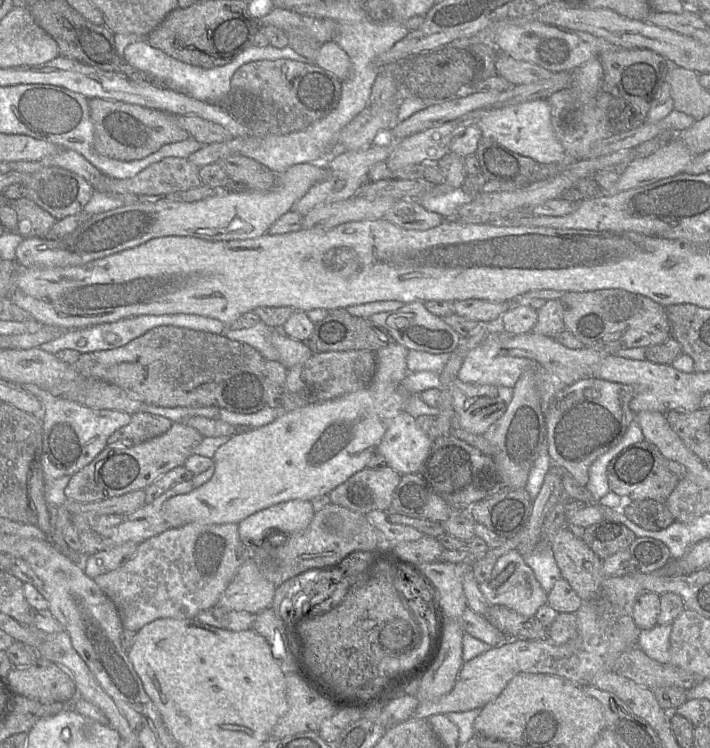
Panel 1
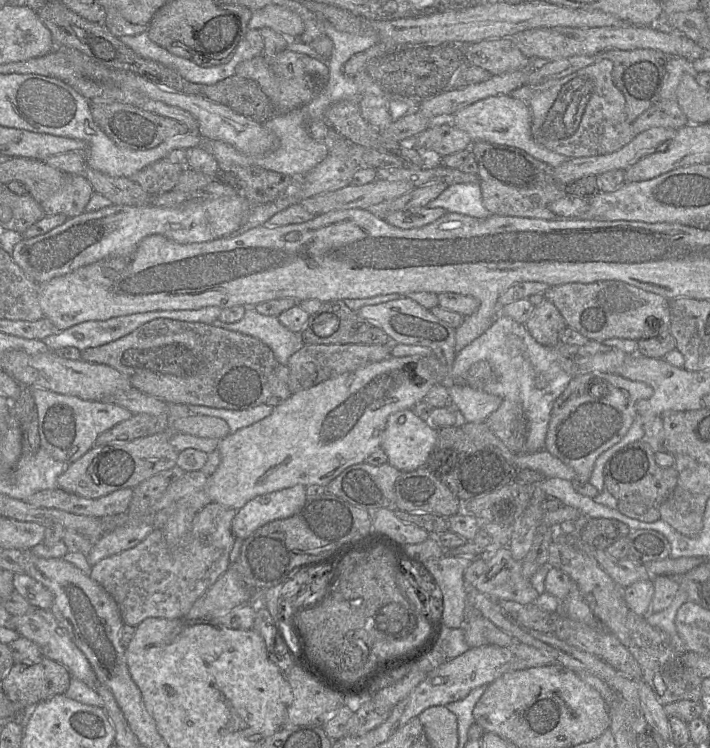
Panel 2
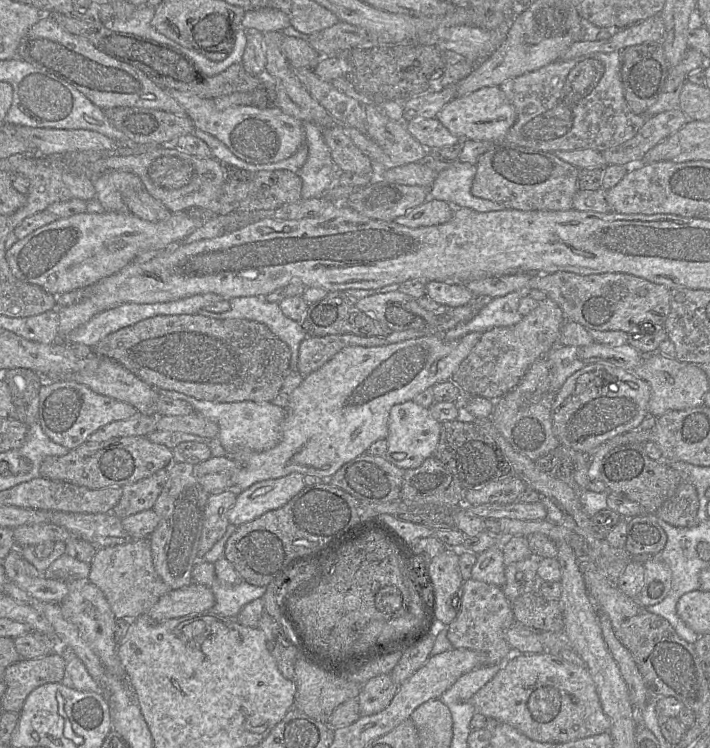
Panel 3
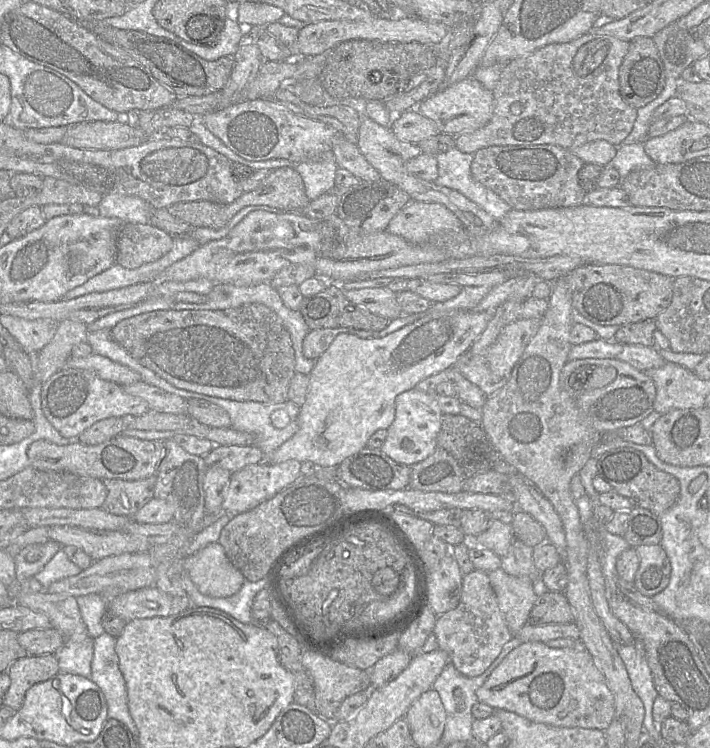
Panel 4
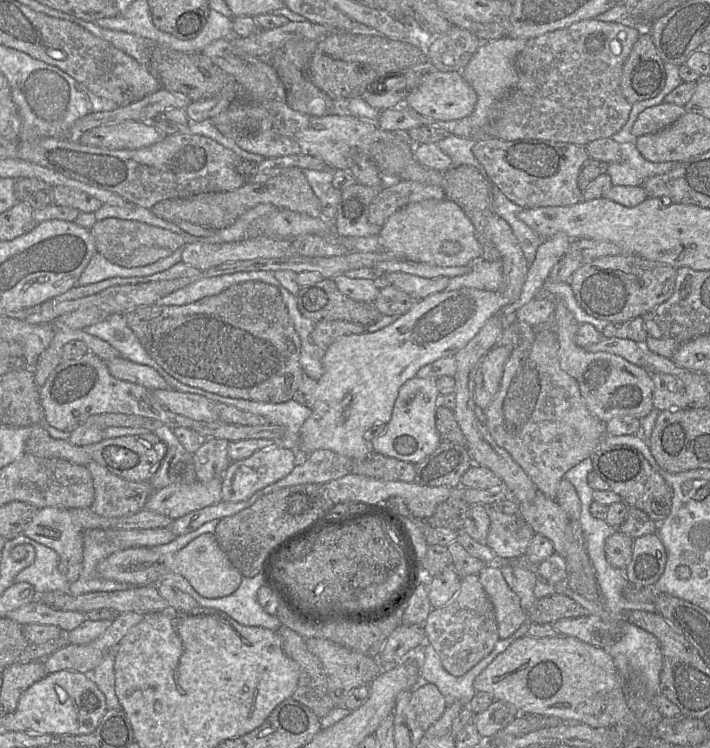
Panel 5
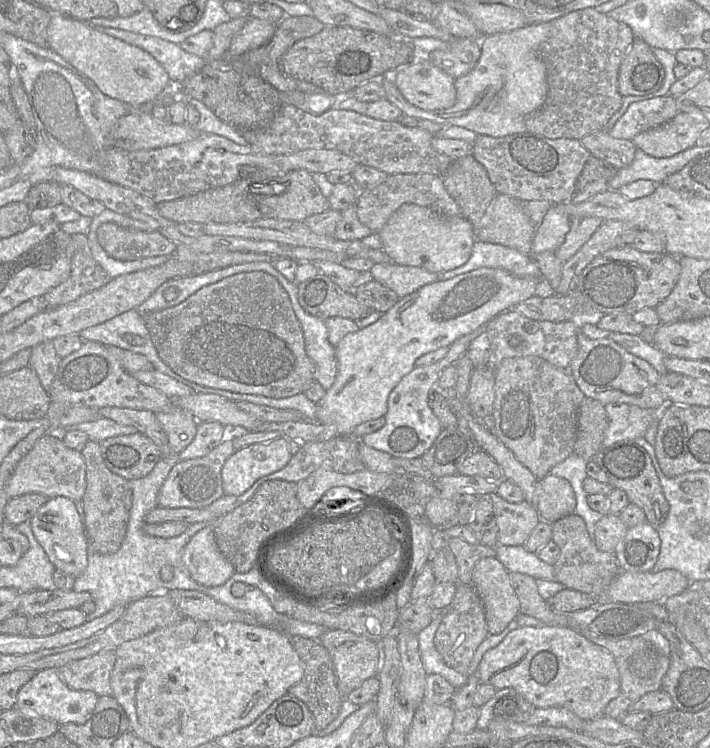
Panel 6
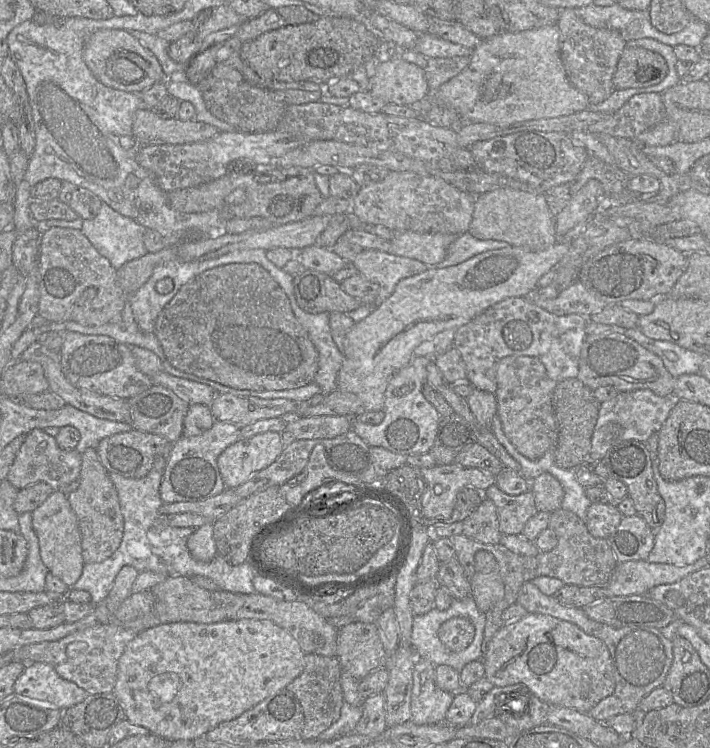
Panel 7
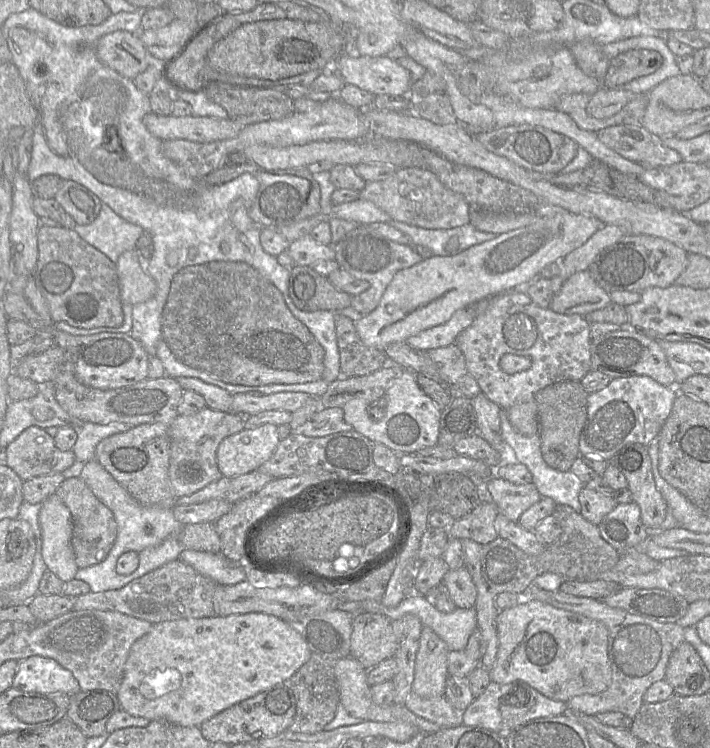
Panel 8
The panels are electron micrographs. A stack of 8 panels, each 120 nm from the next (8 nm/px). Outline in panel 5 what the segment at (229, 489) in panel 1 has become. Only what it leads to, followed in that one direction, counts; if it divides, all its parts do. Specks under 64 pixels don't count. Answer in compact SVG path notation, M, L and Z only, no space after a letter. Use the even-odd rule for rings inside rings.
M476 288L442 291L419 300L394 323L376 332L337 337L325 349L322 361L324 372L317 380L312 414L299 431L299 447L308 453L325 449L352 460L365 458L372 450L371 443L364 439L364 433L375 424L387 424L390 421L399 388L415 377L423 366L442 357L454 356L506 305L500 291Z

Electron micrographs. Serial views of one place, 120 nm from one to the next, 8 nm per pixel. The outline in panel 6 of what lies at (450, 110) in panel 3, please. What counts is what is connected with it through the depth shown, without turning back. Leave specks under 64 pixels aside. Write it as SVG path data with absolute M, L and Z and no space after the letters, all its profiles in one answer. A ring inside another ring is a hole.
M425 56L399 67L391 78L406 101L423 110L445 110L456 101L455 79L432 65Z

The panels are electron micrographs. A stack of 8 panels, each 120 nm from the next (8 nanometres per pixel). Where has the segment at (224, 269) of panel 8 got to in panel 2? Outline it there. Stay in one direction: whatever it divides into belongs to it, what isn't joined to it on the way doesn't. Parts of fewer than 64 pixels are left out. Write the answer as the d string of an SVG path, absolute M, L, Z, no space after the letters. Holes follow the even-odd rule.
M166 318L154 319L143 324L130 334L113 342L88 348L85 351L82 351L81 359L89 363L104 364L115 368L128 379L133 388L150 396L156 397L167 404L192 404L231 410L244 410L266 403L276 389L276 371L279 365L273 351L266 344L255 337L221 328L213 324L185 322Z

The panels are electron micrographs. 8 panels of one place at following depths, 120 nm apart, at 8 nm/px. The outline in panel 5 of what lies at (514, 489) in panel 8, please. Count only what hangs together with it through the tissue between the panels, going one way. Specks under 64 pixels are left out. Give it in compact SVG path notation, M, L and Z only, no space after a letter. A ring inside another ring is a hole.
M495 506L488 507L490 525L485 544L502 561L524 560L535 535L519 514L504 514Z

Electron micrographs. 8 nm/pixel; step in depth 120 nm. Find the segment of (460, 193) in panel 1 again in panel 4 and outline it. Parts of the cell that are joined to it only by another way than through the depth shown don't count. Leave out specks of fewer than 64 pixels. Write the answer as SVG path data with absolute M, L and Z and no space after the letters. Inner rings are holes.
M456 146L435 156L438 162L437 185L458 191L484 209L496 221L512 207L491 189L474 180L471 164L474 154L463 153Z

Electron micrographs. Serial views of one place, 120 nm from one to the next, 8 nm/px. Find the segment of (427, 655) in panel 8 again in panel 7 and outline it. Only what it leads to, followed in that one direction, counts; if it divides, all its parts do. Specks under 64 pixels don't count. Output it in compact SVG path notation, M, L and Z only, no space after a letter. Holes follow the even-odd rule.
M417 658L413 672L411 721L417 725L445 723L446 714L453 701L453 694L437 687L436 666L424 658Z

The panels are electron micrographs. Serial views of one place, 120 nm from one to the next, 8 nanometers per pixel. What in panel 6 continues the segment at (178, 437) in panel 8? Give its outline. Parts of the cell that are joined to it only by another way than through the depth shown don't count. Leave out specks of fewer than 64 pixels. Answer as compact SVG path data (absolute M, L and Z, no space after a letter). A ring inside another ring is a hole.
M232 431L209 454L200 458L178 460L170 470L157 497L157 504L165 508L205 508L224 495L221 471L225 461L235 452Z

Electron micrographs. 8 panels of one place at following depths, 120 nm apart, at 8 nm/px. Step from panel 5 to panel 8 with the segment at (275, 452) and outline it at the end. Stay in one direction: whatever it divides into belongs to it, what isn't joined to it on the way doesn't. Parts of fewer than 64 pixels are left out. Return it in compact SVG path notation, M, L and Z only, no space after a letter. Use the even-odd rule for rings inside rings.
M264 424L224 438L216 451L218 470L224 477L236 477L257 470L279 444L277 426Z

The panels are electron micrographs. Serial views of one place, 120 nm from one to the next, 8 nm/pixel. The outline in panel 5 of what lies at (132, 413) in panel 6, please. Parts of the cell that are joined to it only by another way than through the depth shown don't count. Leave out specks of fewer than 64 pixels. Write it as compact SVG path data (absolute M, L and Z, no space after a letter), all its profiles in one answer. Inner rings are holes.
M150 421L149 430L165 444L165 455L149 480L154 491L173 484L187 485L197 481L193 454L181 445L173 430L154 421Z

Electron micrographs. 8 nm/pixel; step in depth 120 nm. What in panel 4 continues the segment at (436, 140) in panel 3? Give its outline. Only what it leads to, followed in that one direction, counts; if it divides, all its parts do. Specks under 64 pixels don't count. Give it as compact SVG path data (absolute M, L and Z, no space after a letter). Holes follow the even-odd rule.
M415 108L397 114L390 128L401 141L414 144L440 133L436 124Z

